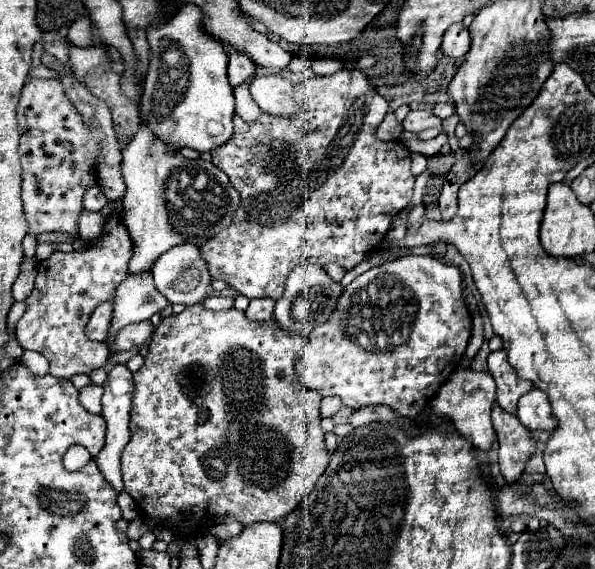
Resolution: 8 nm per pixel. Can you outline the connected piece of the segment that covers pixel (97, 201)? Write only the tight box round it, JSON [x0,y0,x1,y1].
[84,185,108,211]

